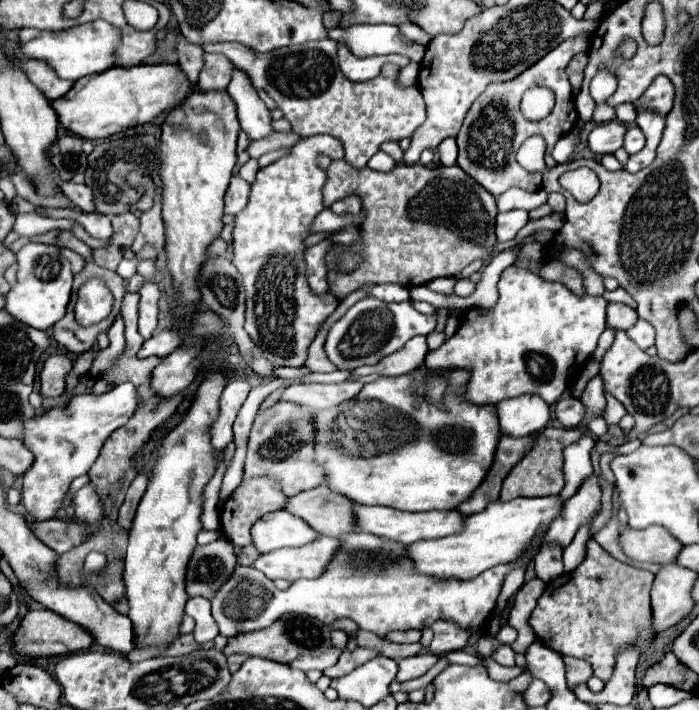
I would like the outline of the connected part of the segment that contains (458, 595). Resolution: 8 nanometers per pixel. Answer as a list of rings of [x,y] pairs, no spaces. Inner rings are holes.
[[[365,532],[343,534],[341,546],[333,554],[325,572],[313,580],[305,580],[305,578],[297,580],[287,590],[275,588],[275,584],[269,578],[265,578],[265,574],[261,574],[251,566],[237,566],[233,576],[225,582],[225,586],[221,586],[221,590],[213,598],[213,618],[219,626],[219,632],[227,638],[267,628],[285,614],[303,614],[303,612],[305,616],[319,618],[325,624],[333,624],[337,618],[351,618],[353,622],[357,622],[359,628],[375,632],[379,636],[385,636],[395,630],[423,630],[433,626],[433,622],[437,620],[449,620],[459,628],[477,634],[481,626],[489,620],[491,610],[495,608],[497,596],[503,586],[503,578],[511,570],[521,566],[521,562],[501,564],[495,566],[493,570],[485,570],[485,574],[473,578],[471,582],[457,582],[455,578],[441,580],[441,578],[429,578],[427,574],[417,574],[413,560],[407,556],[407,550],[405,552],[403,550],[405,550],[403,544],[385,540],[375,534],[365,534]]]

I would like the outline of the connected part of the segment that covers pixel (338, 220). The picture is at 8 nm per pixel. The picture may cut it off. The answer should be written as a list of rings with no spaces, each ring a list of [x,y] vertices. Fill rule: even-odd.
[[[325,208],[313,222],[313,232],[335,232],[345,226],[359,226],[359,222],[365,220],[365,208],[359,214],[335,214],[333,210]]]

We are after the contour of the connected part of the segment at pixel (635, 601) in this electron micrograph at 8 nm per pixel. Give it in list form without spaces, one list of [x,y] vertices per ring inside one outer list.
[[[593,538],[587,542],[587,556],[581,566],[549,582],[539,598],[529,624],[535,634],[555,652],[575,656],[591,664],[593,674],[607,682],[615,670],[615,656],[633,646],[639,638],[641,654],[651,648],[651,584],[655,574],[619,562]]]

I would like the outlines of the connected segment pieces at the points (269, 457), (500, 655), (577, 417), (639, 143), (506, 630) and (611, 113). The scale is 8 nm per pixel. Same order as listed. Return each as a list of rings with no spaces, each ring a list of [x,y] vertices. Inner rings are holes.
[[[281,400],[267,410],[267,414],[257,414],[251,428],[245,462],[245,478],[253,476],[279,478],[287,496],[295,496],[325,482],[325,470],[321,470],[313,458],[313,412],[299,404]]]
[[[499,646],[493,652],[493,660],[503,666],[515,666],[515,652],[511,650],[511,646]]]
[[[577,398],[559,400],[557,406],[555,406],[555,416],[561,422],[561,426],[565,426],[565,428],[579,426],[577,422],[583,420],[583,414],[585,414],[585,408]]]
[[[631,126],[629,132],[625,134],[625,144],[623,144],[623,148],[625,148],[629,154],[635,154],[635,152],[639,152],[643,146],[645,146],[645,136],[643,136],[641,128],[639,128],[639,126]]]
[[[505,624],[500,628],[495,638],[503,644],[512,644],[517,638],[517,631],[508,624]]]
[[[606,103],[597,104],[594,114],[593,120],[597,123],[608,122],[616,118],[615,109],[610,106],[606,106]]]

